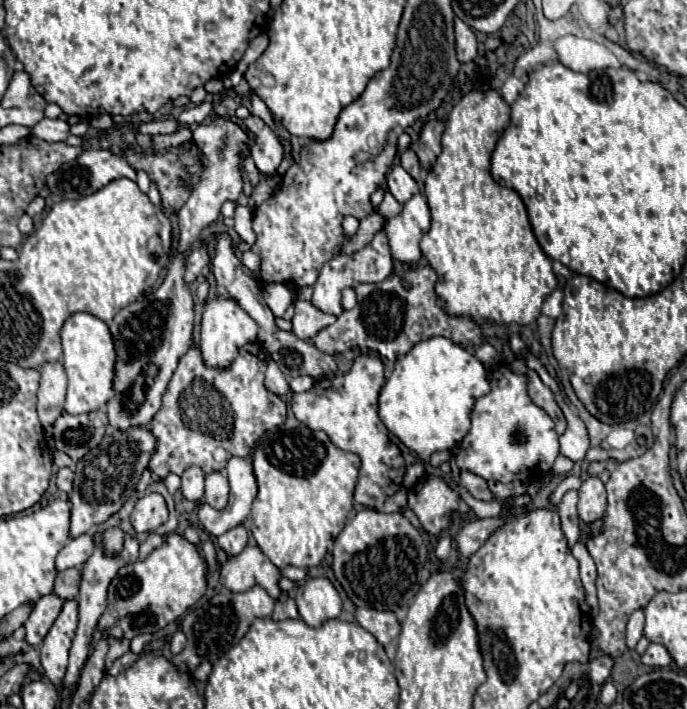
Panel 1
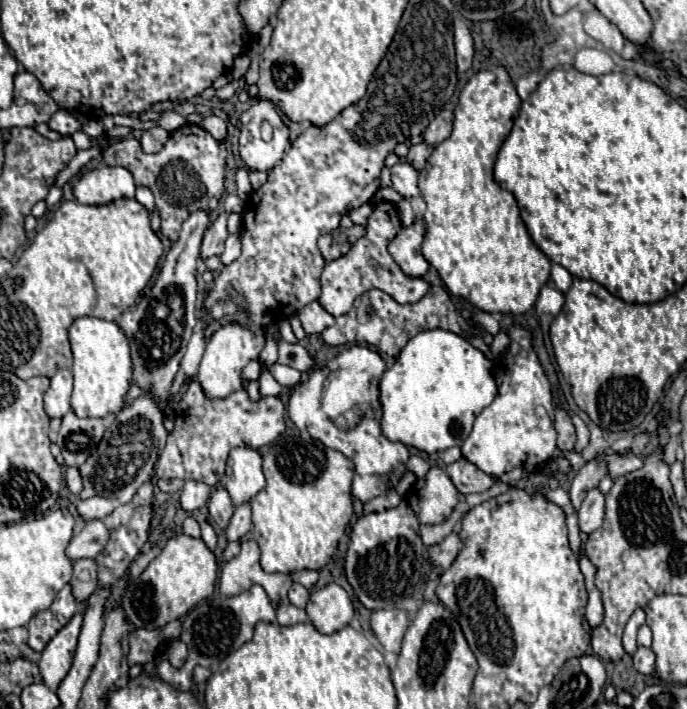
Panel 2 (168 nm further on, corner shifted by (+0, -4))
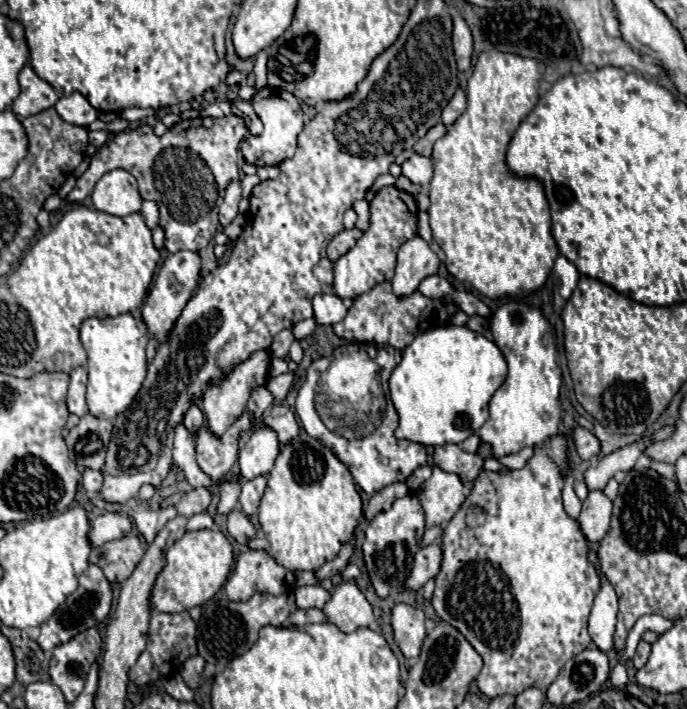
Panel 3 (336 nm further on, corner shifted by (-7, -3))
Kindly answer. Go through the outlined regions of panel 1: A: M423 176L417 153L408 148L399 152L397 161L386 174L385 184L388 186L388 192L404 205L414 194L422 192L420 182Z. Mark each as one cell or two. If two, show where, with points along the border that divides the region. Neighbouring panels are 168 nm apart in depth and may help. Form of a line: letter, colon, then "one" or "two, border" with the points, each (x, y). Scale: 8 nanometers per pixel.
A: two, border (396, 161), (408, 172), (419, 182)

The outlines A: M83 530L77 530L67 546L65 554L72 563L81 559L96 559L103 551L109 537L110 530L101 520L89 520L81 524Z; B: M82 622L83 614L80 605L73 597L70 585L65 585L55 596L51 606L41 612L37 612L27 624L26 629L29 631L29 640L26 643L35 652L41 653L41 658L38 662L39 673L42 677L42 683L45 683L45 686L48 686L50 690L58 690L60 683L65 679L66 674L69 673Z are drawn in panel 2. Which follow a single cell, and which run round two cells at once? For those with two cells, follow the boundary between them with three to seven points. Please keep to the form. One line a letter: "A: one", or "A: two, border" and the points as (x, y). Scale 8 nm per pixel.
A: one
B: two, border (80, 609), (48, 641), (41, 653)

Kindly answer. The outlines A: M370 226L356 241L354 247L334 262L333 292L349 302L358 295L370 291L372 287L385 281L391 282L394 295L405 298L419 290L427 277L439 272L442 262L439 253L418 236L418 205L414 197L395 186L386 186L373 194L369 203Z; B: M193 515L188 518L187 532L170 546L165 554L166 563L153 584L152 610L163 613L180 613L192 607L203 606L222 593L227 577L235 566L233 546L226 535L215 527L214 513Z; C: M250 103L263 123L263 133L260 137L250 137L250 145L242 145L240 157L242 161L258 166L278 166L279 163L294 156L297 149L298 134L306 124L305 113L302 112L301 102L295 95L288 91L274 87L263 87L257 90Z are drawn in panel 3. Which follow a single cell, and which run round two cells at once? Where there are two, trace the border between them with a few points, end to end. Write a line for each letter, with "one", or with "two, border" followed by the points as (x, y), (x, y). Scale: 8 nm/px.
A: two, border (417, 236), (406, 240), (397, 249), (396, 263), (391, 281)
B: two, border (214, 527), (189, 530), (187, 532)
C: one

